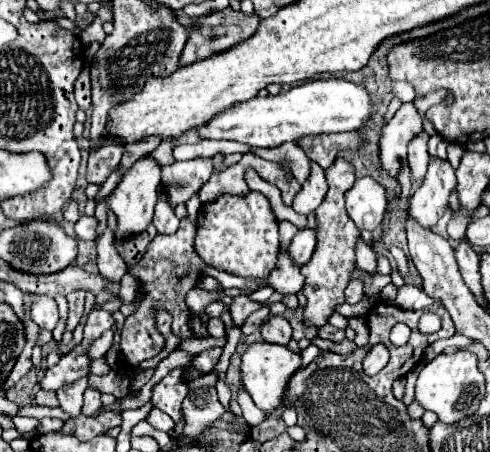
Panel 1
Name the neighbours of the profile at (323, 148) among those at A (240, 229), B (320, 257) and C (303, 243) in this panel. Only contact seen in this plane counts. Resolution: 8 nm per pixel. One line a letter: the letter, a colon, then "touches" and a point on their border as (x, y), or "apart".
A: apart
B: touches (332, 163)
C: apart

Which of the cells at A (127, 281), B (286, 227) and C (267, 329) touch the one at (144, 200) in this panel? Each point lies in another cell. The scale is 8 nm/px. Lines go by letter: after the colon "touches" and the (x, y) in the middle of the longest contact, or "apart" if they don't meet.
A: apart
B: apart
C: apart

